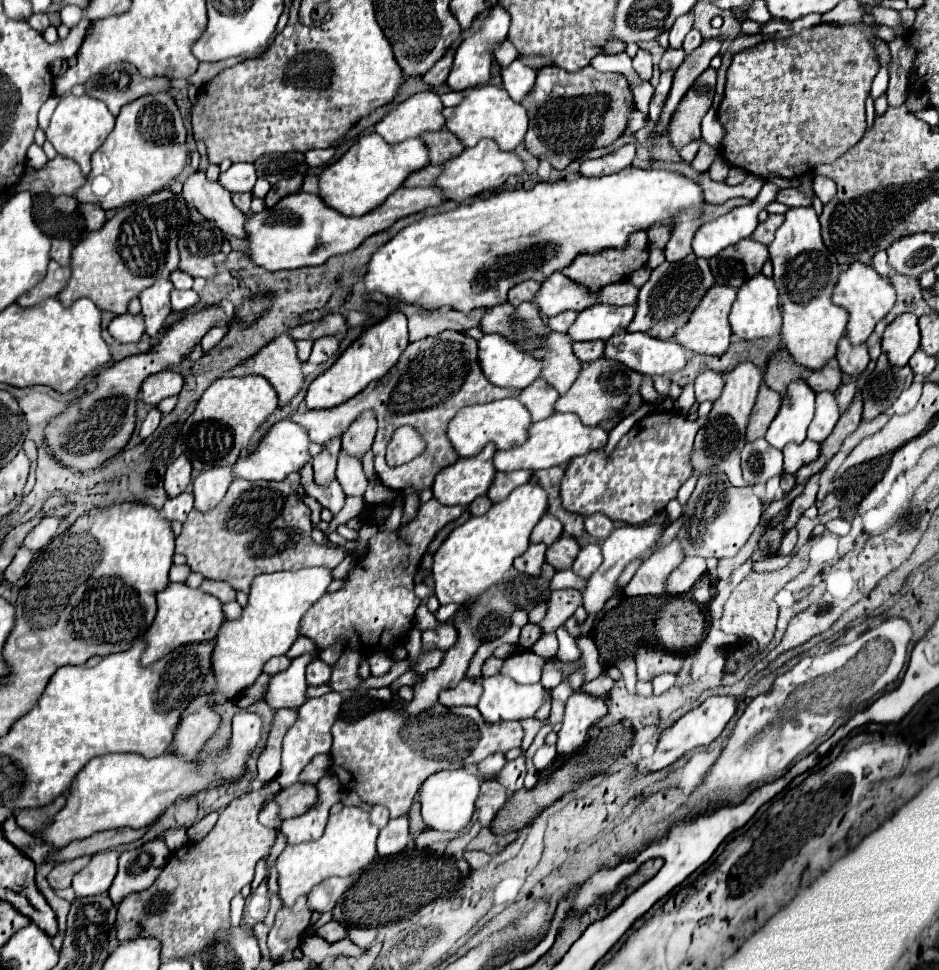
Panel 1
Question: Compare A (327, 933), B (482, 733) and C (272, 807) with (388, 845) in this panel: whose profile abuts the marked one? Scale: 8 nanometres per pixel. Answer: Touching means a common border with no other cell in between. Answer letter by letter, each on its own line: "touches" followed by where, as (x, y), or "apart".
A: apart
B: touches (398, 816)
C: apart

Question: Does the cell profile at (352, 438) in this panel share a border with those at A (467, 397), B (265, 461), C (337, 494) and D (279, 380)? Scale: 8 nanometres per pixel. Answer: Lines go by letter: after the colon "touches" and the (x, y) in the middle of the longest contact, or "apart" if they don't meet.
A: touches (358, 417)
B: apart
C: apart
D: apart

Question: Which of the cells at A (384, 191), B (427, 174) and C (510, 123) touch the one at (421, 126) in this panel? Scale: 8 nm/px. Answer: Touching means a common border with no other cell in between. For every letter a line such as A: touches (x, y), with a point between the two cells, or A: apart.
A: touches (390, 142)
B: apart
C: touches (444, 117)

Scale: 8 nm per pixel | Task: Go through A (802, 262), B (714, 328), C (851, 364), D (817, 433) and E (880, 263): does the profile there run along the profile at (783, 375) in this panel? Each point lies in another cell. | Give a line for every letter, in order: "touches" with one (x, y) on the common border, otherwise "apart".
A: touches (795, 359)
B: apart
C: apart
D: apart
E: apart

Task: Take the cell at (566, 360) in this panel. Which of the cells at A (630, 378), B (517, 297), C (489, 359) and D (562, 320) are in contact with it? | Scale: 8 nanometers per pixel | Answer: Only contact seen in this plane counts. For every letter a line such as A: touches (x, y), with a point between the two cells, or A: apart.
A: touches (574, 381)
B: touches (520, 304)
C: touches (520, 346)
D: touches (556, 331)

